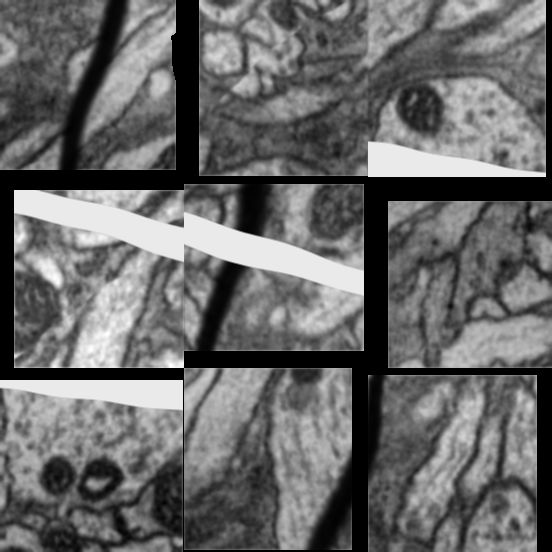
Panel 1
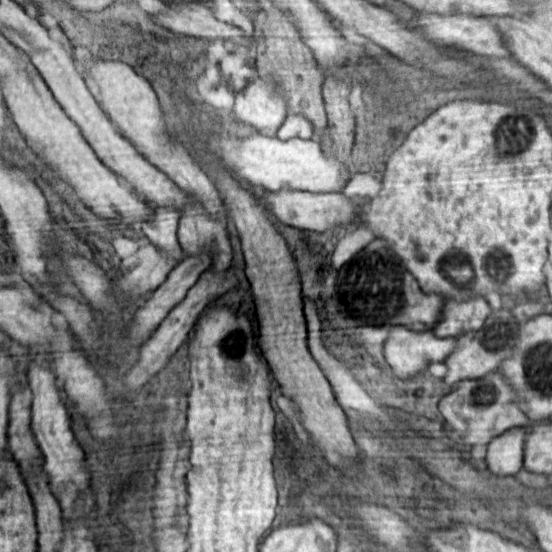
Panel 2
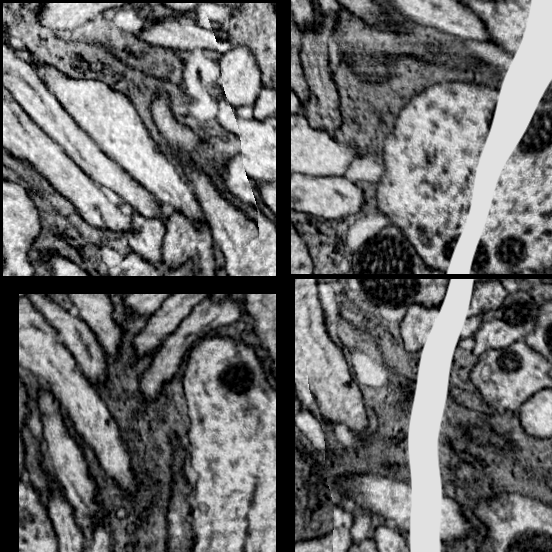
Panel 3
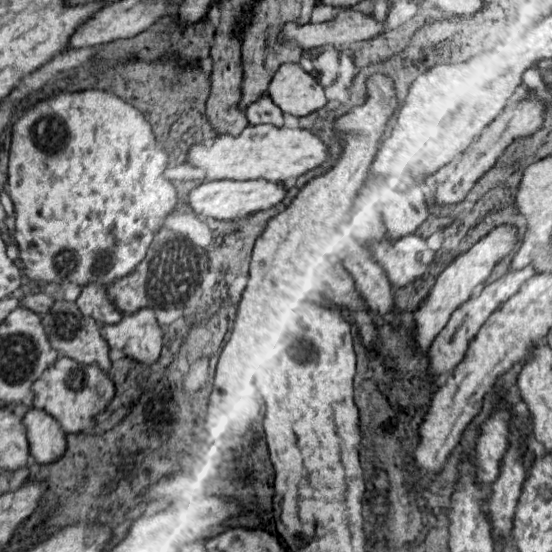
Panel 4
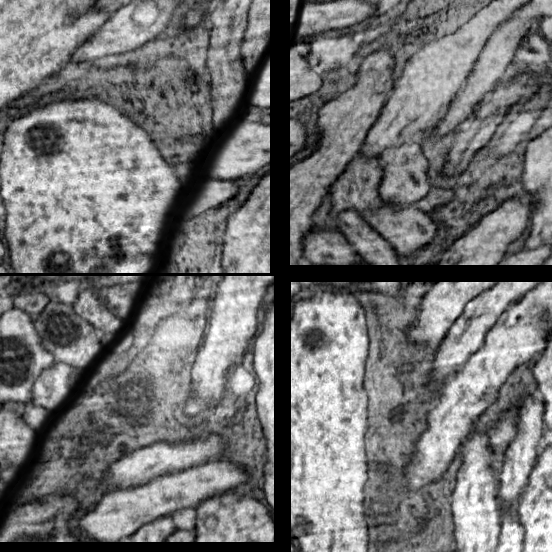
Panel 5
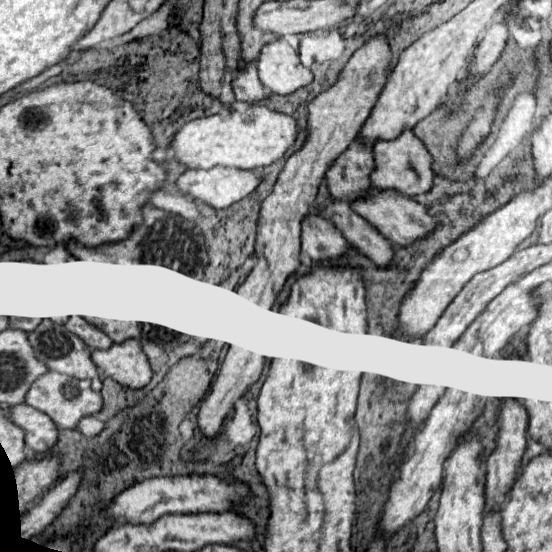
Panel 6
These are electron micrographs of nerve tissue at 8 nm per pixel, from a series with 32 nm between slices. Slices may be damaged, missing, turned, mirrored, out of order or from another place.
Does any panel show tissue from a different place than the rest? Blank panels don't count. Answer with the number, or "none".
none

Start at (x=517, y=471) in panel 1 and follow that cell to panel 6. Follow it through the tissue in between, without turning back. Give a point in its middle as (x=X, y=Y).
(x=551, y=340)

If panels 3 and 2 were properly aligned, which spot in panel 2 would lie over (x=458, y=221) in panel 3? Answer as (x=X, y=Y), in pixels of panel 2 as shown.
(x=456, y=232)

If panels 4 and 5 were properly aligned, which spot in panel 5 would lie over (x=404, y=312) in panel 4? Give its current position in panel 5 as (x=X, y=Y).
(x=417, y=300)

